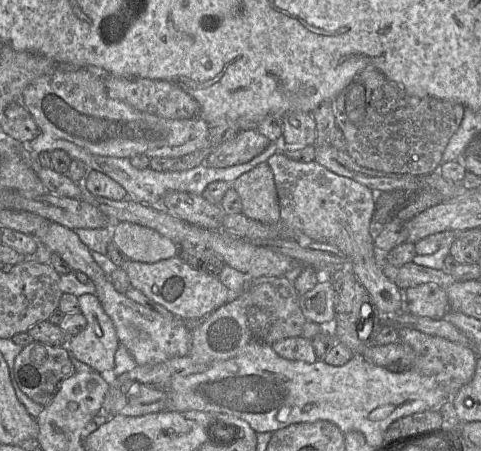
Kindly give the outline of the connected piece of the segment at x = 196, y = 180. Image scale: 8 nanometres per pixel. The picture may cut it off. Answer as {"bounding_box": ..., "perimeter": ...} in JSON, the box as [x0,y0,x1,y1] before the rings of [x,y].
{"bounding_box":[22,132,282,208],"perimeter":[[[43,132],[39,133],[35,139],[22,143],[33,157],[38,157],[38,155],[40,155],[42,152],[63,150],[67,152],[73,160],[80,160],[84,162],[89,170],[96,170],[104,173],[120,184],[127,192],[127,200],[135,203],[145,204],[153,208],[161,208],[162,199],[169,191],[186,192],[202,196],[203,191],[210,183],[216,181],[233,183],[239,176],[255,168],[260,163],[267,163],[267,160],[271,155],[276,153],[278,150],[282,150],[281,143],[271,143],[265,151],[244,164],[227,168],[210,168],[202,163],[199,166],[186,171],[158,172],[149,168],[139,170],[131,164],[130,158],[118,158],[91,154],[70,141],[51,137]]]}

